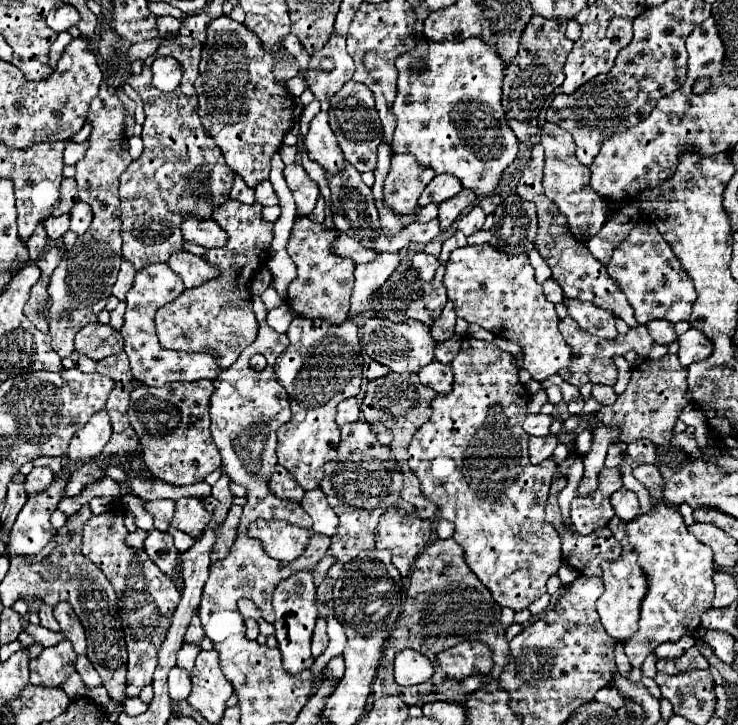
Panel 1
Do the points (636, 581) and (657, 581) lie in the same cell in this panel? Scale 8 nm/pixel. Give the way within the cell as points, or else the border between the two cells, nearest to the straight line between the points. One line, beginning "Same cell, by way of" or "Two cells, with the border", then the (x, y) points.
Two cells, with the border (622, 642), (637, 632), (641, 614), (641, 603), (648, 593), (647, 576), (638, 562), (636, 552), (630, 550)

